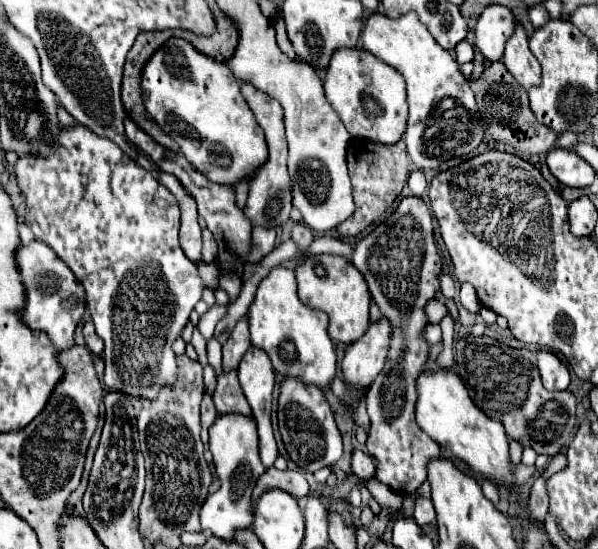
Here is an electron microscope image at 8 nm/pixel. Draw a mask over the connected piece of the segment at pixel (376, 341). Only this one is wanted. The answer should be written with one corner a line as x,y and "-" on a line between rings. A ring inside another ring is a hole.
382,317
380,321
370,321
366,333
348,345
342,359
342,371
350,387
368,389
376,375
382,371
390,351
390,333
390,319

